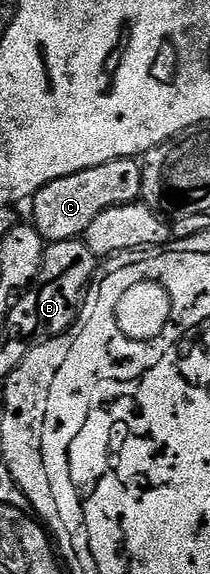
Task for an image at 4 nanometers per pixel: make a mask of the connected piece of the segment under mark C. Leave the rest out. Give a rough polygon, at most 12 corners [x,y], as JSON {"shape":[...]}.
{"shape":[[136,158],[59,177],[33,196],[46,244],[81,239],[141,199]]}

